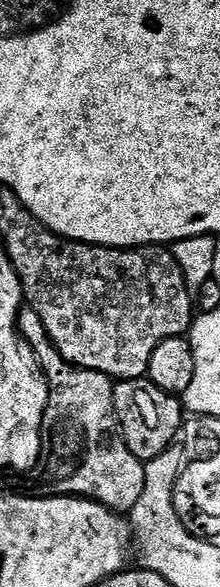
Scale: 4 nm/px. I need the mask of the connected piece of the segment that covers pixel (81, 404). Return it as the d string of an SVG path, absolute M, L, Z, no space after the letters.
M27 305L22 306L17 314L17 334L27 344L32 358L49 382L49 400L41 426L41 458L37 460L35 468L36 494L41 497L75 495L82 499L93 499L118 513L132 512L135 501L139 501L143 493L145 463L134 457L121 436L121 426L117 424L117 414L113 408L114 380L98 371L88 371L67 362L59 349L55 349L47 329L43 329L39 313L35 313L35 309Z

